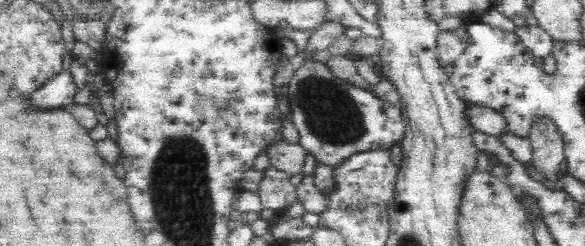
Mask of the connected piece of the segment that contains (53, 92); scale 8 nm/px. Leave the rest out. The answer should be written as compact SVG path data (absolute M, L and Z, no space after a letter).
M61 69L32 94L32 101L43 108L67 107L72 104L76 92L77 84L71 72Z

